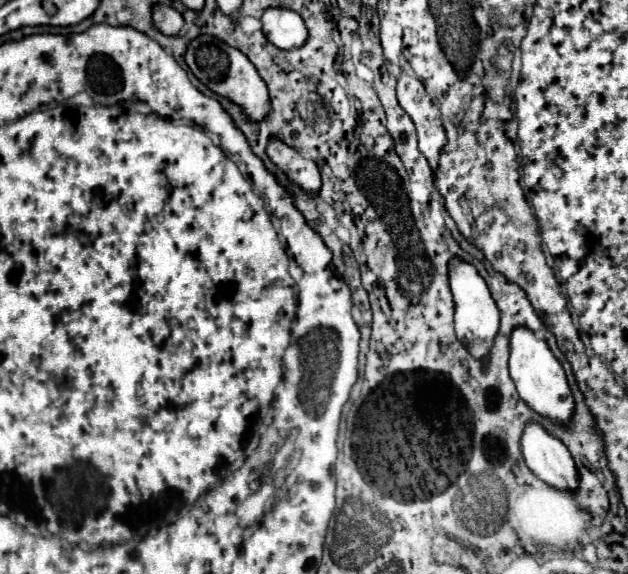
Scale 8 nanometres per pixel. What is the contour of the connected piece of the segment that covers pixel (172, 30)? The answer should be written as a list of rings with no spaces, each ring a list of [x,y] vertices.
[[[156,5],[152,11],[152,17],[154,17],[156,29],[164,35],[178,35],[184,27],[182,15],[168,5]]]

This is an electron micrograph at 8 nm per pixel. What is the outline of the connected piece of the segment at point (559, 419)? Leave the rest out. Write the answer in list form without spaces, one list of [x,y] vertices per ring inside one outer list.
[[[516,327],[510,339],[510,377],[516,383],[516,389],[522,401],[538,415],[554,421],[560,427],[568,427],[574,417],[574,397],[566,379],[566,373],[558,359],[548,349],[548,343],[536,339],[530,329]]]

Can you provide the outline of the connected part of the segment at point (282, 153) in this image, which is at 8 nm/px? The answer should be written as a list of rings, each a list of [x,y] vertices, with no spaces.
[[[276,139],[270,141],[266,153],[272,159],[272,163],[278,169],[282,169],[286,173],[286,177],[294,185],[304,189],[308,195],[316,195],[320,191],[322,181],[320,181],[320,171],[318,171],[314,161],[302,159],[296,149],[292,149],[292,147],[284,145],[282,141],[276,141]]]

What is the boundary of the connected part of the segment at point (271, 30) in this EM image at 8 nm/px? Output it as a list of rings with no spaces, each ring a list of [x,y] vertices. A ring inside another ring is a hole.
[[[266,9],[262,15],[262,31],[272,45],[284,51],[302,47],[308,39],[304,19],[290,9]]]

